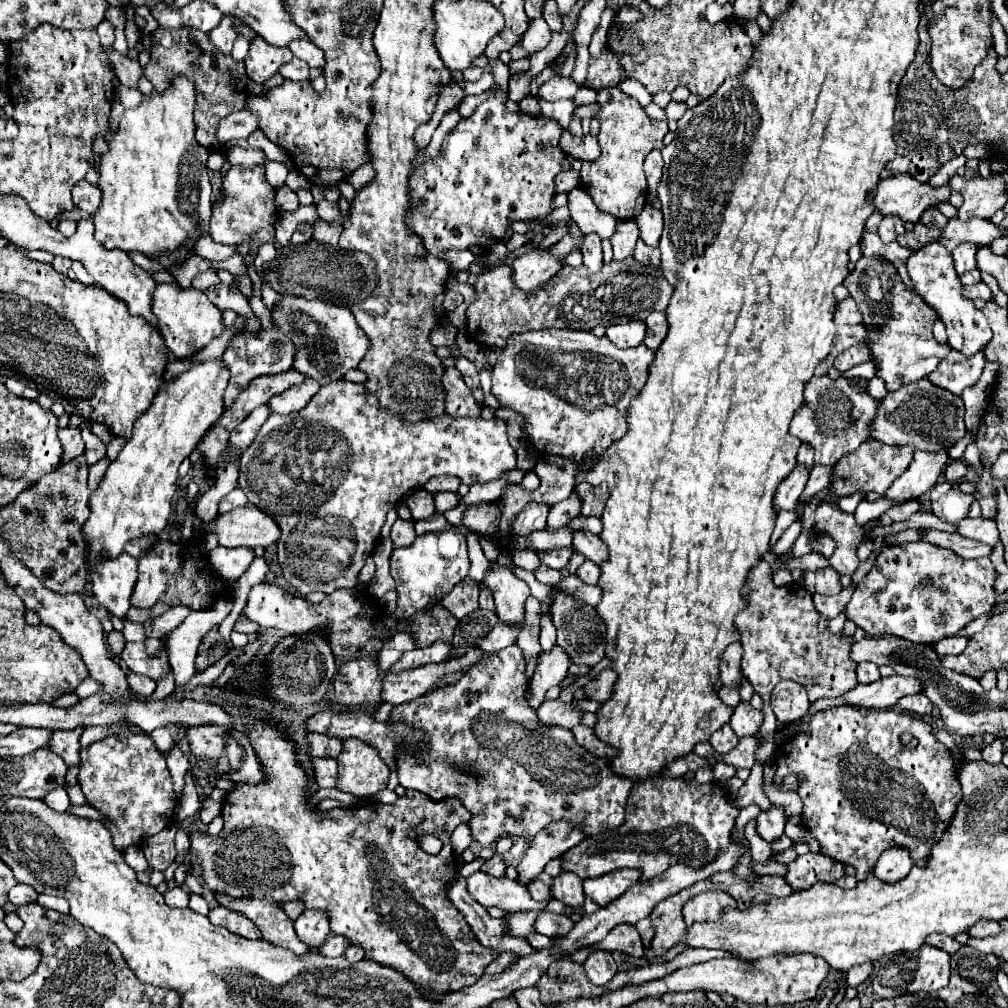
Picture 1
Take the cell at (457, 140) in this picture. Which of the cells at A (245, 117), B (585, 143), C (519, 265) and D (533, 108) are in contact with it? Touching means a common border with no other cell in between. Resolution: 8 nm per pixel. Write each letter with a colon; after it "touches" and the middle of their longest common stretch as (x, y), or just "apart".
A: apart
B: touches (558, 143)
C: apart
D: touches (528, 114)

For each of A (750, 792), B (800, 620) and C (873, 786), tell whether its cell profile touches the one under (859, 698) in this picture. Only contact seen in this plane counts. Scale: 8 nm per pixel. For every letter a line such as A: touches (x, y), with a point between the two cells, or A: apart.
A: apart
B: touches (851, 689)
C: touches (867, 708)

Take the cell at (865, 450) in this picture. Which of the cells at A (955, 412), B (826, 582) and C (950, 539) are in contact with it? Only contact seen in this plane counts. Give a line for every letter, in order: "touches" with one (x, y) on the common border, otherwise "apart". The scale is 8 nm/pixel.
A: touches (893, 444)
B: apart
C: apart

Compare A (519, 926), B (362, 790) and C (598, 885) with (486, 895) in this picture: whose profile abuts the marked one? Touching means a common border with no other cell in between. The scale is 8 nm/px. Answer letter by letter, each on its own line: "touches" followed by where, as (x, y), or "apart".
A: touches (523, 911)
B: apart
C: apart

